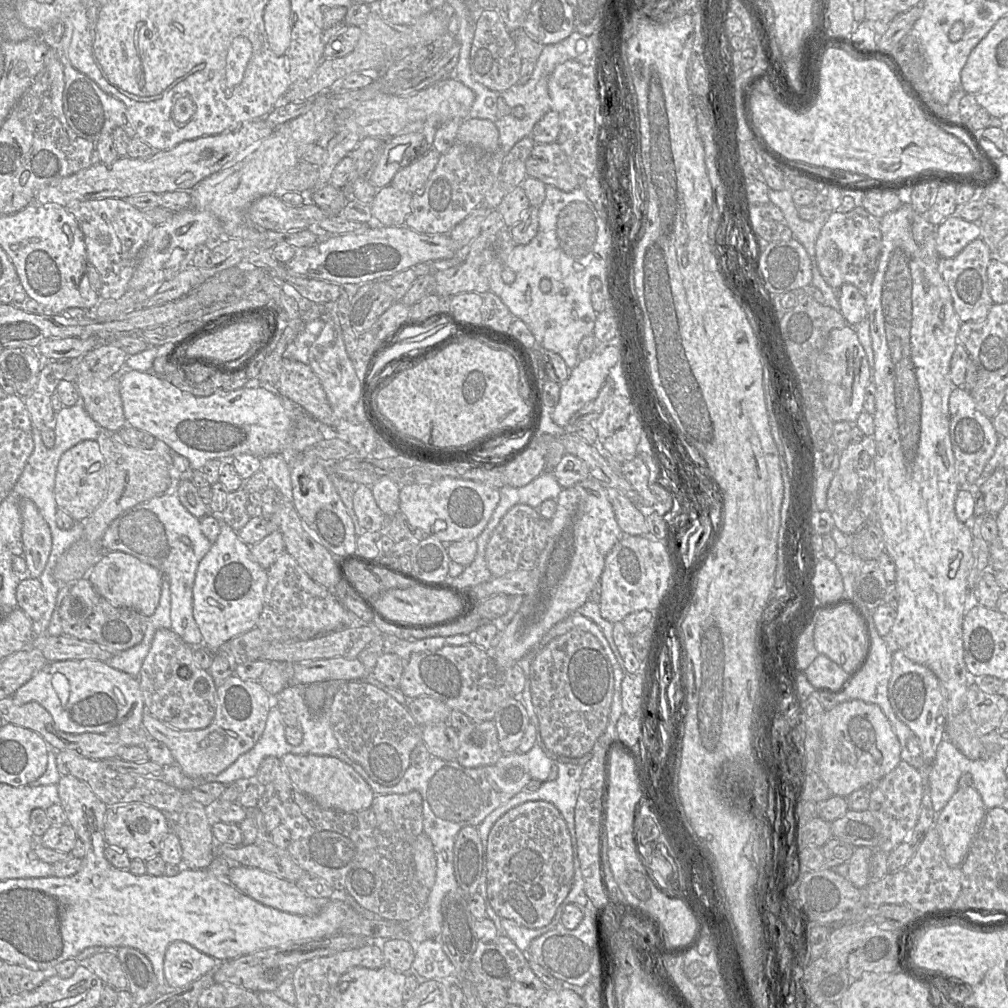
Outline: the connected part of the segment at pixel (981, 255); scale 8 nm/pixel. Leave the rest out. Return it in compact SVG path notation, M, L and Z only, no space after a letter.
M978 238L955 257L940 258L938 262L938 270L951 292L955 312L962 323L983 321L994 304L987 277L987 268L991 260L991 250L981 238Z

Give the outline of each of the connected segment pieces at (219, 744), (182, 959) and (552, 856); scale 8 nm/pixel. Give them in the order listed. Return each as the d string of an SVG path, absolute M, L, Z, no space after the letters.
M232 675L217 686L217 707L211 724L204 729L174 729L144 708L142 724L150 737L164 743L171 751L175 763L192 779L217 775L249 751L261 737L270 708L276 706L273 699L258 681L242 680Z
M172 942L164 957L166 984L172 988L184 987L212 972L219 963L186 942Z
M527 801L505 813L492 827L486 849L487 897L500 918L537 929L548 925L568 895L574 876L573 849L567 824L555 805Z

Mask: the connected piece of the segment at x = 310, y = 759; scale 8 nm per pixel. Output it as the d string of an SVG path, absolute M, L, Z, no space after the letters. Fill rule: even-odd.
M286 754L281 758L295 787L325 809L358 812L371 808L375 795L363 778L337 758Z

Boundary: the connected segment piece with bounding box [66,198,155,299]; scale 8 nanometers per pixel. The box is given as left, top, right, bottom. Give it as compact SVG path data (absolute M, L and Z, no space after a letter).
M123 199L76 201L66 208L74 216L84 235L88 262L100 274L100 298L119 299L129 289L128 283L135 271L138 256L155 226L144 217L141 210Z

